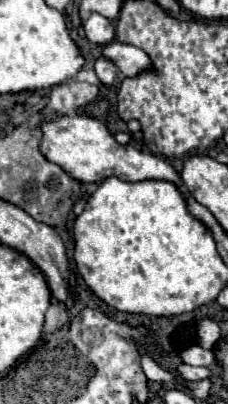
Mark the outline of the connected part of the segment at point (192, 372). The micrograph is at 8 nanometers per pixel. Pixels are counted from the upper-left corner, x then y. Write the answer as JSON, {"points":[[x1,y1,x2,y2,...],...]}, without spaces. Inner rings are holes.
{"points":[[186,363,178,365,178,373,188,381,200,381,200,379,206,379,210,375,210,371,206,367,192,367]]}

